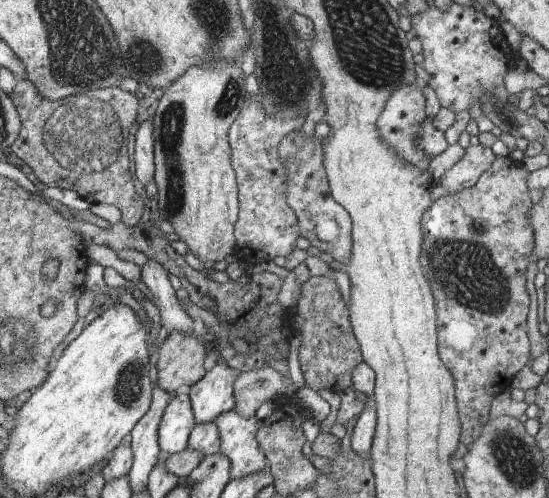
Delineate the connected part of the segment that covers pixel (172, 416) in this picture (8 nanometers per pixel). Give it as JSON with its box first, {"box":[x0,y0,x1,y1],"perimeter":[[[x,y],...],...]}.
{"box":[159,394,196,455],"perimeter":[[[188,394],[173,396],[163,413],[159,425],[159,447],[163,454],[174,455],[188,447],[189,437],[195,426],[196,417],[192,411]]]}

